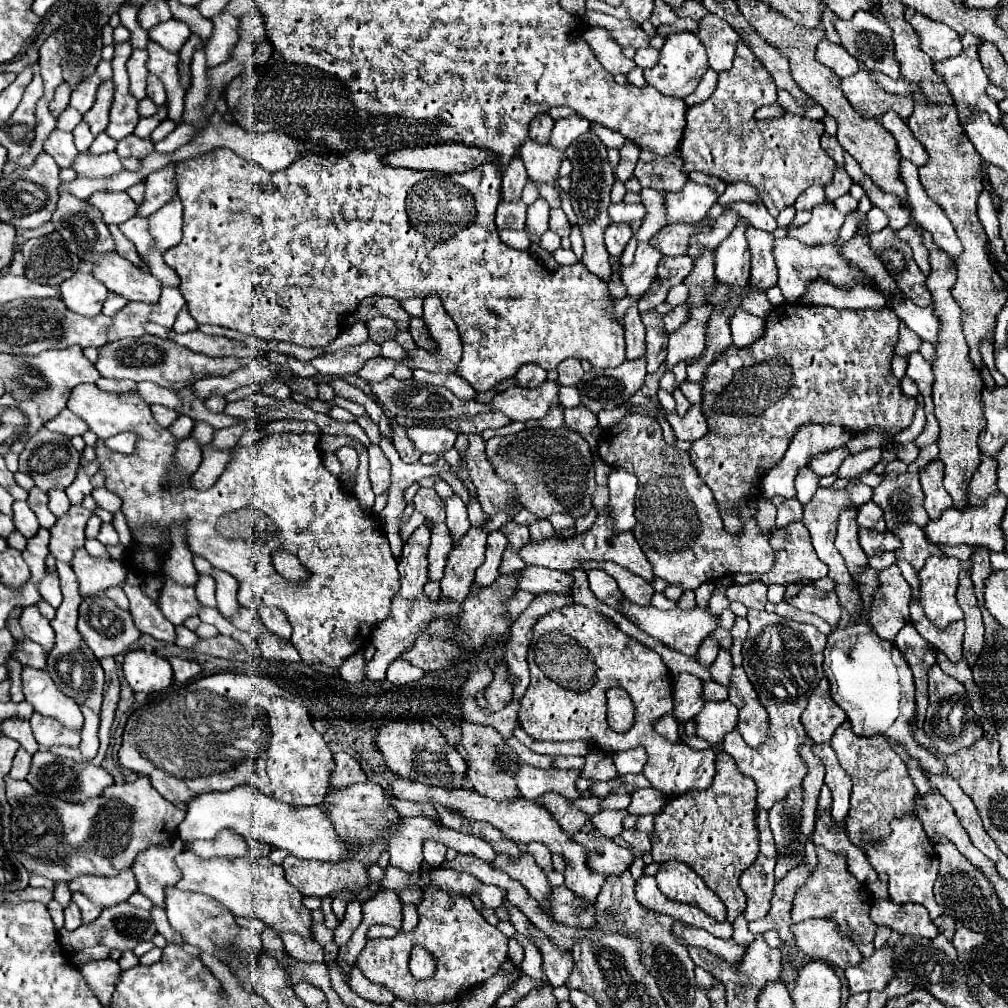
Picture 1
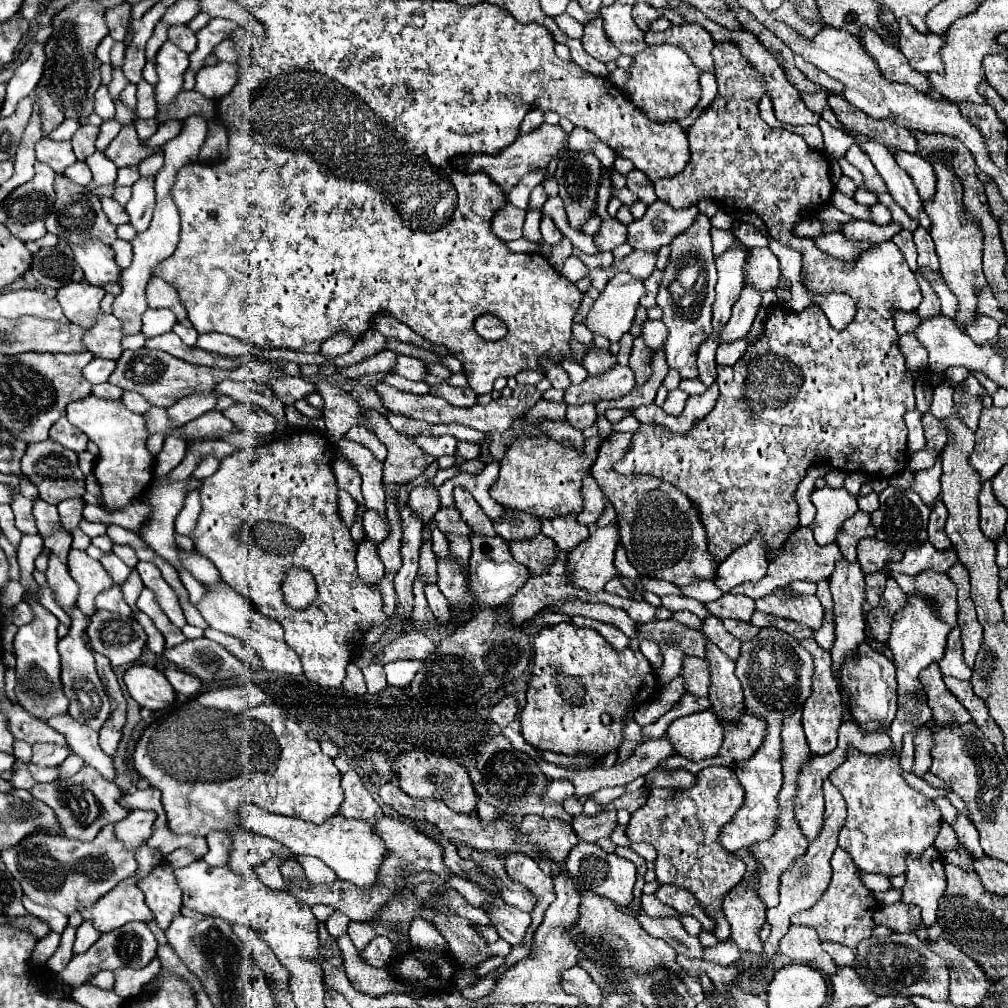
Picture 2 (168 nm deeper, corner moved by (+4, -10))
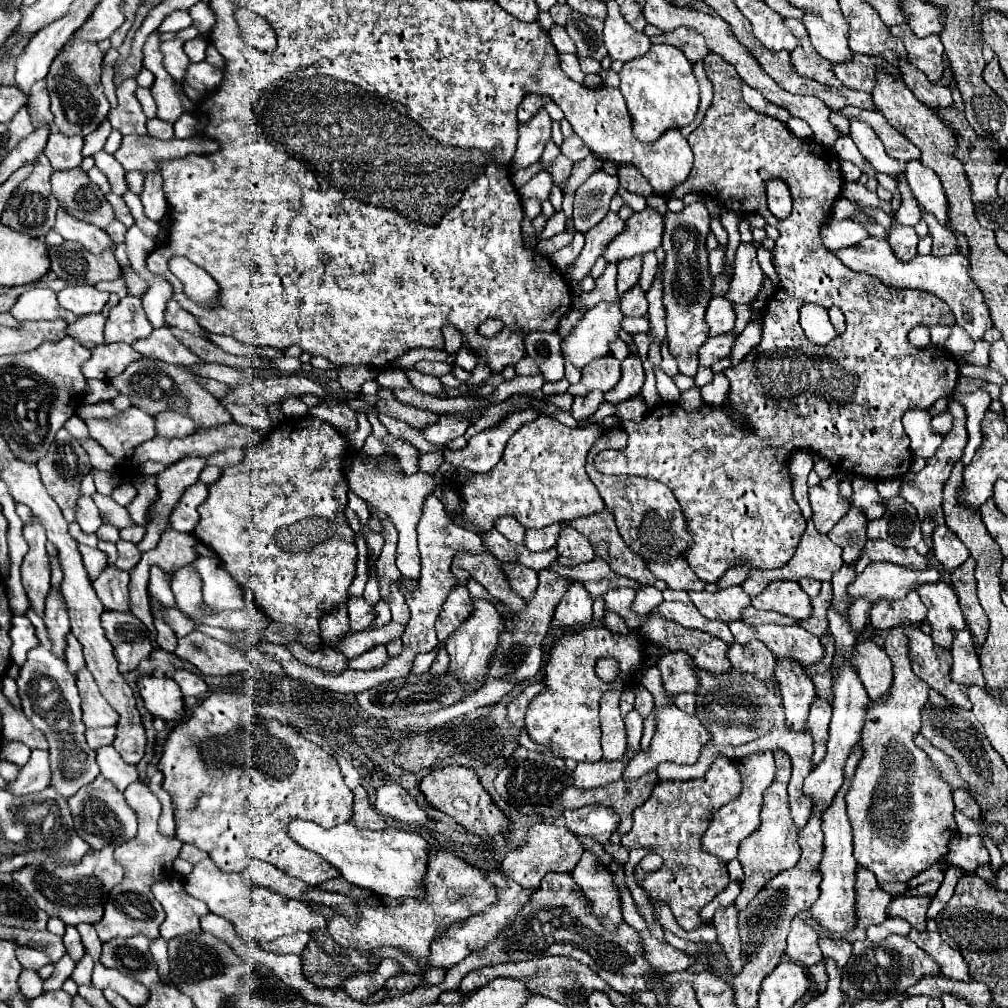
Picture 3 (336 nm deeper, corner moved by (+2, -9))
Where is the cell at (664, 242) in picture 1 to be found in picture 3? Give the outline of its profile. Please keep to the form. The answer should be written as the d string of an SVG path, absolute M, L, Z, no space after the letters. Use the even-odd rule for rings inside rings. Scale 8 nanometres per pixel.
M631 257L631 259L623 259L617 263L619 267L619 275L617 275L617 291L619 295L623 295L627 289L631 289L633 285L637 285L639 281L639 273L641 273L641 257Z

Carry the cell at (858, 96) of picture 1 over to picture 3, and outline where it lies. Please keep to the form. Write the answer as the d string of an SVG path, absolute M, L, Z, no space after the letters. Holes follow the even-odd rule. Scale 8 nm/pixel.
M845 107L841 113L847 115L847 117L855 115L855 117L867 121L875 129L877 137L883 141L889 157L895 157L897 161L903 161L903 163L921 157L919 149L907 137L903 137L899 131L895 131L879 111L861 111L861 109L855 109L855 107Z

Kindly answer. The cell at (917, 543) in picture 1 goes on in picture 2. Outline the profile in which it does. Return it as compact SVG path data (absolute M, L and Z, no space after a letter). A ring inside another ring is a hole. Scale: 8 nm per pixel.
M923 570L921 574L891 574L905 594L929 594L939 600L939 614L951 626L957 626L957 590L945 572Z

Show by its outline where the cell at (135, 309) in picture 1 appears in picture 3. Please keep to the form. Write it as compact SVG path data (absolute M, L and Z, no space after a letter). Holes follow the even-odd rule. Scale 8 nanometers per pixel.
M101 313L81 315L81 317L77 317L75 323L67 325L67 335L73 337L75 341L79 341L83 347L93 349L95 345L105 343L103 325L105 325L105 317Z

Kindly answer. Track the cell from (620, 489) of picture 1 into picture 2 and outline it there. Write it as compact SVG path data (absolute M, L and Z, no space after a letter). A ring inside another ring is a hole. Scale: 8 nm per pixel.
M609 524L607 528L597 528L597 532L593 532L585 542L581 542L581 546L577 546L577 550L573 550L569 556L569 568L573 572L573 584L587 588L591 592L603 590L603 586L611 578L615 578L615 572L617 572L613 566L617 546L619 546L619 526L617 524Z

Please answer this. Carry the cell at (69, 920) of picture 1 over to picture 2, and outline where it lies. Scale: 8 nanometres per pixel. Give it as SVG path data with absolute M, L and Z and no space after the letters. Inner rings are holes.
M67 926L67 928L63 930L63 934L61 934L61 944L59 944L59 948L57 948L55 954L47 960L47 966L49 966L55 974L59 974L59 972L67 966L69 958L73 956L73 940L75 940L75 928L73 928L73 926Z

